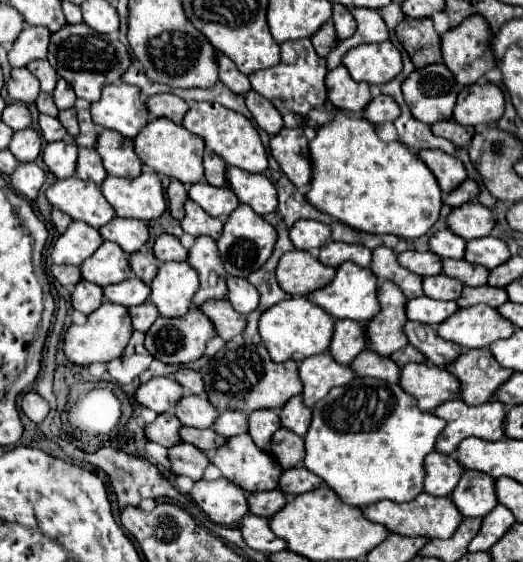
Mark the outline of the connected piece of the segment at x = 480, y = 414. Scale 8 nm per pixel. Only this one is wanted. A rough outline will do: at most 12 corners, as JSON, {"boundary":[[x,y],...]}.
{"boundary":[[441,403],[447,421],[435,451],[451,455],[467,437],[503,439],[505,405]]}

